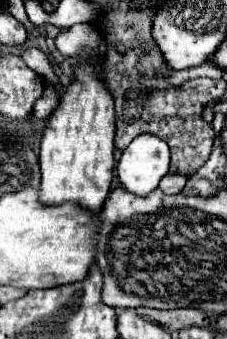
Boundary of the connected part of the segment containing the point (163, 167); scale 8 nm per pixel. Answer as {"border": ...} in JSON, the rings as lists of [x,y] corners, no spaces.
{"border":[[[151,133],[137,135],[117,161],[117,177],[121,185],[135,195],[147,195],[157,189],[167,171],[169,147],[163,139]]]}

